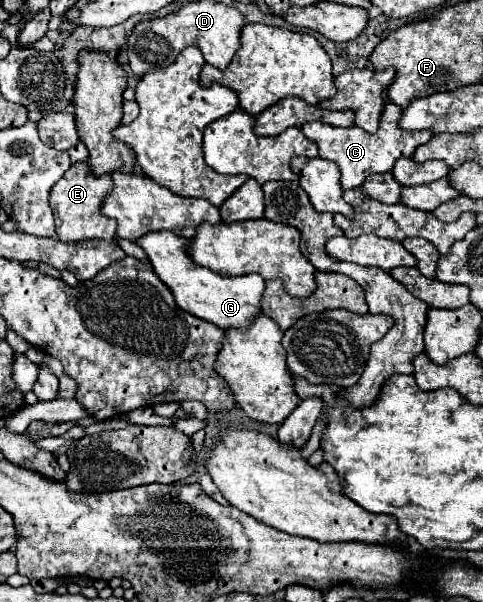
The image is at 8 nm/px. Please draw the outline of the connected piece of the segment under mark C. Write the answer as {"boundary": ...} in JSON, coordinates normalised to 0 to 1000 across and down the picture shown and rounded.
{"boundary":[[[803,171],[795,178],[795,188],[791,188],[791,198],[787,198],[787,214],[783,221],[766,224],[758,221],[754,214],[745,211],[692,211],[692,208],[679,208],[679,204],[667,204],[667,201],[654,201],[654,204],[634,204],[625,208],[625,221],[654,234],[658,238],[658,248],[663,248],[663,261],[667,264],[679,264],[679,267],[692,267],[708,287],[704,294],[704,307],[708,314],[741,314],[749,311],[749,304],[758,301],[758,294],[774,291],[774,287],[799,287],[812,281],[812,274],[820,271],[820,264],[828,261],[853,261],[861,244],[886,238],[894,231],[894,218],[890,214],[878,214],[878,218],[841,218],[824,208],[832,194],[832,178],[816,174],[816,171]]]}

